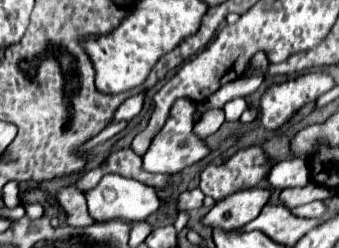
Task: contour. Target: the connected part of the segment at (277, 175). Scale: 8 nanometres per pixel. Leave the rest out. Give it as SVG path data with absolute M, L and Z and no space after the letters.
M291 158L291 160L281 160L277 162L269 176L267 182L271 188L295 188L295 186L305 186L309 182L309 166L301 158Z

